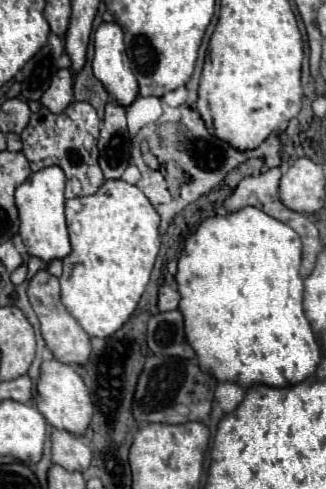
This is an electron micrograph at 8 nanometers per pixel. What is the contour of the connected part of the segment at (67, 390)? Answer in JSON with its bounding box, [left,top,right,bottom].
[36,359,94,435]

